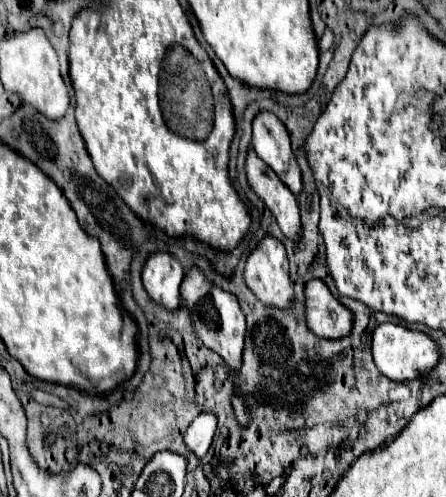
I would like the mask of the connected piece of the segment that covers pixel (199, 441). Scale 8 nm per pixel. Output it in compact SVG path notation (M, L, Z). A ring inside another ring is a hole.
M202 411L190 423L190 427L188 427L186 435L184 435L184 441L186 441L190 451L194 451L198 457L204 457L210 443L212 443L214 431L216 431L216 415L214 415L214 411Z

